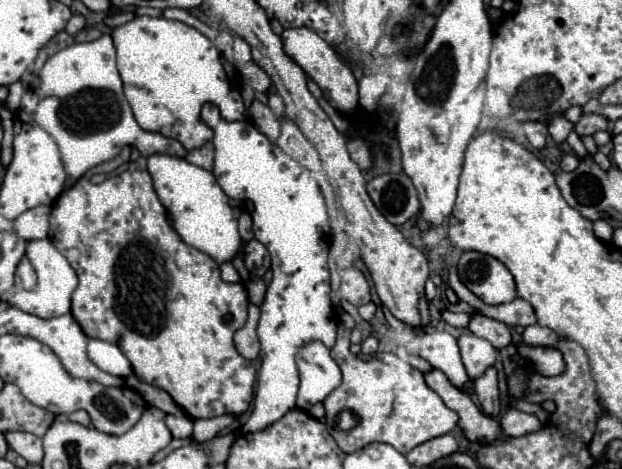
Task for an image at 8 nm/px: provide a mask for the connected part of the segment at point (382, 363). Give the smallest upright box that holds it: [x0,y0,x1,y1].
[326,325,458,453]

